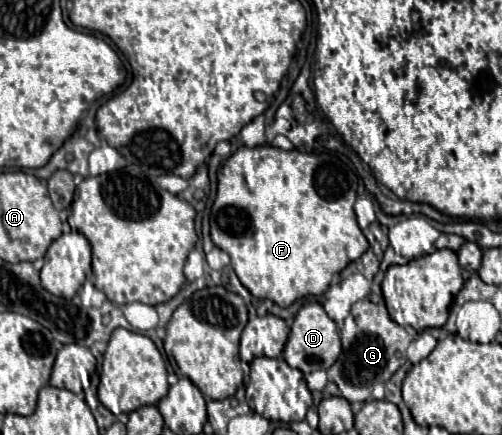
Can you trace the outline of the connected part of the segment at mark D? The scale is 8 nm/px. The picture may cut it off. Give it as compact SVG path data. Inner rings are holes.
M316 301L306 303L300 307L300 311L294 317L294 323L290 327L290 335L284 347L284 359L290 367L300 369L302 373L312 373L318 369L330 369L338 355L342 351L340 345L340 335L338 335L338 327L336 323L326 315L324 307Z

